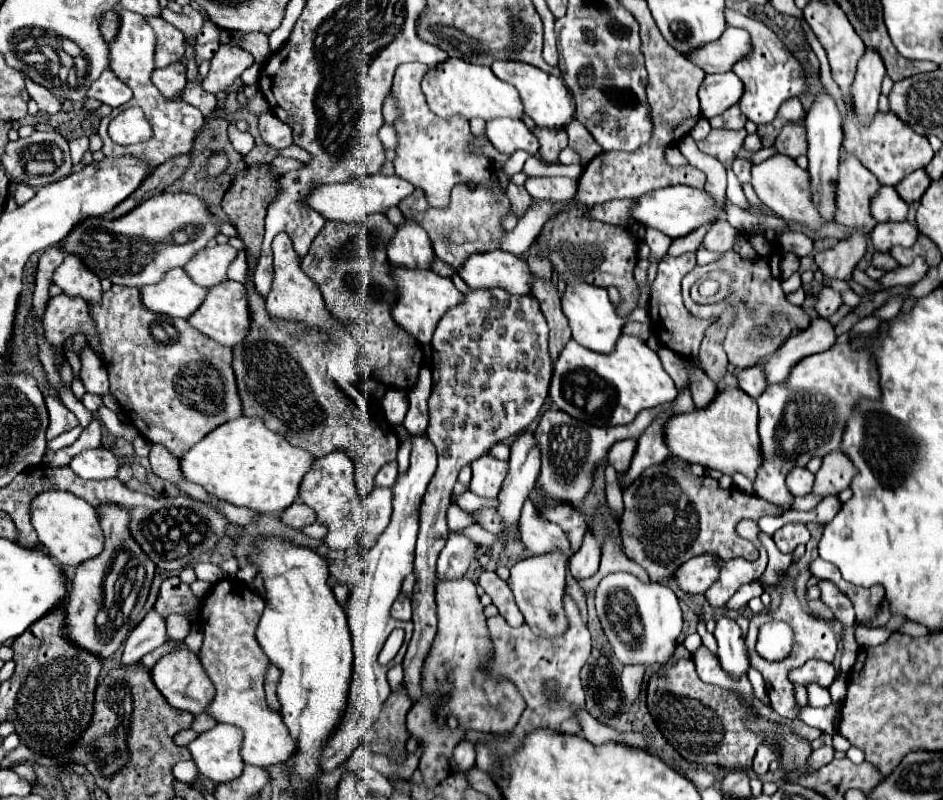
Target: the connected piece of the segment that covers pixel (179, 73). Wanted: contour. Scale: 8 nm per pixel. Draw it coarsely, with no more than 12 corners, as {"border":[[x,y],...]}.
{"border":[[185,65],[153,71],[165,99],[177,101],[187,85]]}

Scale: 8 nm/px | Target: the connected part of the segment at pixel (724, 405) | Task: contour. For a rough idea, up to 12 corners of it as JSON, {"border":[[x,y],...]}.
{"border":[[741,389],[673,417],[671,453],[755,479],[757,403]]}

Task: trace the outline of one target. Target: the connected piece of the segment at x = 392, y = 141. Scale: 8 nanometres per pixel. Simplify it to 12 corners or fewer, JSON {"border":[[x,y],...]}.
{"border":[[383,125],[379,138],[386,149],[394,150],[396,133],[391,125]]}

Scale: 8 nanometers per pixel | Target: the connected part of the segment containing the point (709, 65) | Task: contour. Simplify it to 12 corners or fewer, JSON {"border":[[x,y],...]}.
{"border":[[727,27],[689,59],[705,73],[727,73],[745,59],[751,37]]}

